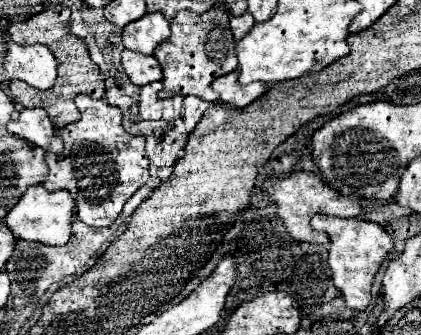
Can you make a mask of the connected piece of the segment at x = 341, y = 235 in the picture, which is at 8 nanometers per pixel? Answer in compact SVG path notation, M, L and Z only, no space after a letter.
M314 215L312 227L316 231L328 233L330 237L328 265L332 271L332 281L336 289L342 293L346 307L354 311L364 311L372 301L372 295L370 295L372 279L380 263L388 255L388 251L394 247L392 237L384 231L384 227L366 219L340 219L340 217L330 217L330 215Z

